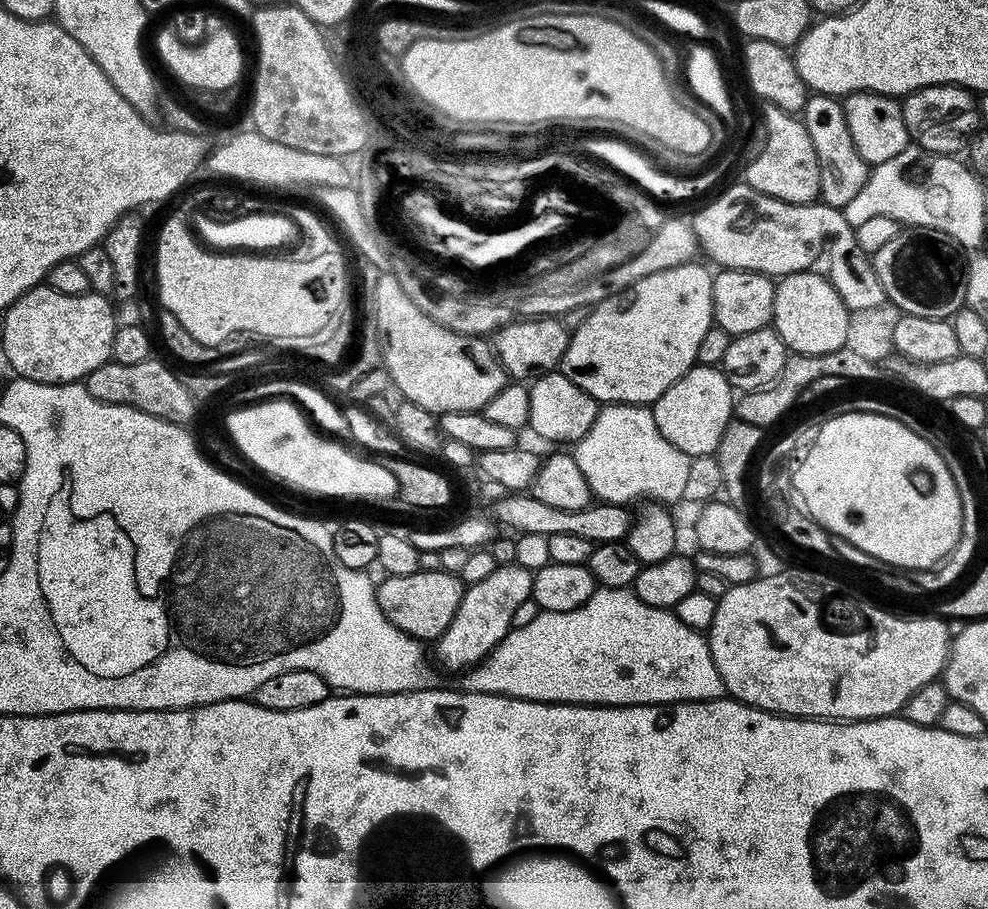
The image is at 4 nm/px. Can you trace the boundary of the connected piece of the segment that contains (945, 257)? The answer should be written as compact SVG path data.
M905 227L882 250L871 257L872 266L877 272L878 282L882 284L887 299L900 310L903 315L918 318L938 318L952 320L968 299L968 270L965 253L960 244L950 234L937 228Z

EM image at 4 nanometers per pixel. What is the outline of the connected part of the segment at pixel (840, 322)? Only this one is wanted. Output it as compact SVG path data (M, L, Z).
M816 270L795 272L776 284L774 327L793 353L826 354L845 347L850 312L827 279L820 280Z

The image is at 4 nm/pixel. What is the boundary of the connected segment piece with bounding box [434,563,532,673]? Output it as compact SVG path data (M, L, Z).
M502 564L496 567L482 582L474 582L464 589L462 606L458 606L458 614L454 614L454 622L435 641L435 663L449 668L452 672L463 673L475 668L481 660L485 660L502 642L507 632L511 632L514 610L522 606L522 602L530 599L532 594L532 572L522 566Z

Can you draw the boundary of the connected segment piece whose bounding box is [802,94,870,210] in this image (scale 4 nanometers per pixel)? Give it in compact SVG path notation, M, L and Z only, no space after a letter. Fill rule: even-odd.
M809 95L802 119L806 126L806 134L810 134L810 142L814 142L814 154L818 154L820 163L819 199L843 210L858 194L858 190L866 186L870 171L870 166L860 157L854 146L854 138L850 138L843 103L835 96Z

